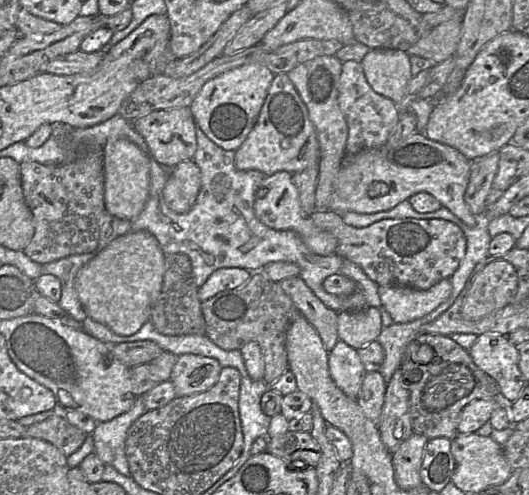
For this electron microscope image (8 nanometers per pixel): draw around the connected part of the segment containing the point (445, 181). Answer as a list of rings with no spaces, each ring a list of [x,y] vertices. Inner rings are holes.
[[[419,132],[396,146],[384,145],[357,154],[345,154],[333,183],[328,209],[341,215],[346,212],[372,214],[389,211],[413,195],[426,192],[465,225],[474,227],[477,217],[471,213],[464,199],[472,161],[456,149],[429,140]]]

